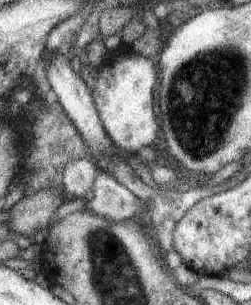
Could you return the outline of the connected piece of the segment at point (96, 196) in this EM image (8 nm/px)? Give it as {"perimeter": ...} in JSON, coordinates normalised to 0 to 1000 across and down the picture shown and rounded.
{"perimeter":[[[390,561],[343,659],[315,695],[378,702],[450,734],[506,718],[574,725],[586,711],[586,685],[570,662],[426,561]]]}

